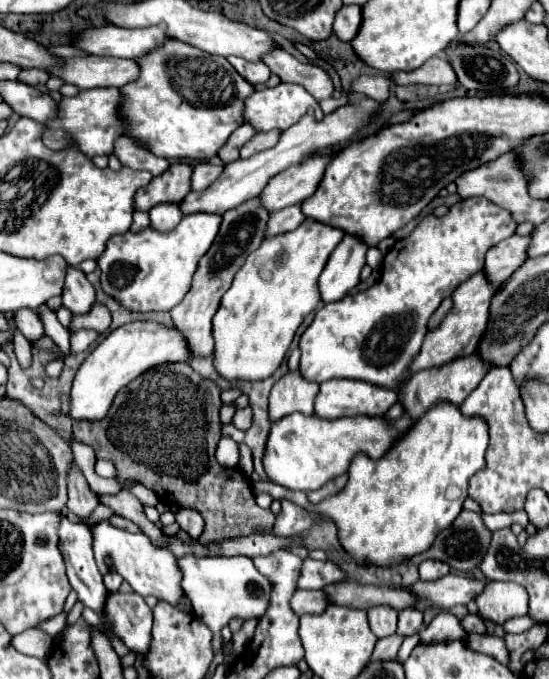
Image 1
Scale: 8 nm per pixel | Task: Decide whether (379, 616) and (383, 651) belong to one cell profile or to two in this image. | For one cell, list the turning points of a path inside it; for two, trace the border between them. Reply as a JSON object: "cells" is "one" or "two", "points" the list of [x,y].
{"cells":"two","points":[[379,640],[383,639],[384,637],[389,637],[390,635],[396,634]]}

